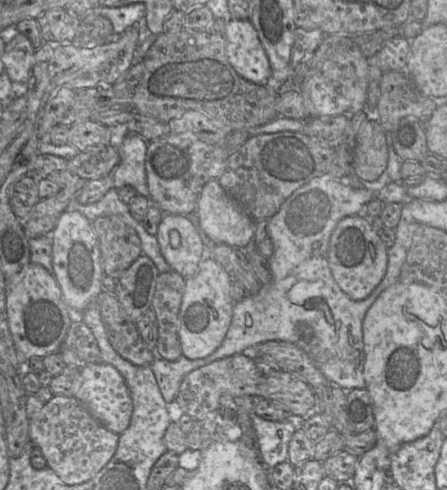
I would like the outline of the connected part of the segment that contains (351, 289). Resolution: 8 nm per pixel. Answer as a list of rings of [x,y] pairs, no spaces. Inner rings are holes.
[[[359,215],[341,219],[333,230],[328,250],[332,276],[340,289],[354,301],[367,298],[382,281],[388,263],[388,248],[370,223]]]

